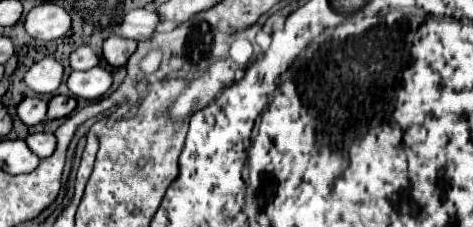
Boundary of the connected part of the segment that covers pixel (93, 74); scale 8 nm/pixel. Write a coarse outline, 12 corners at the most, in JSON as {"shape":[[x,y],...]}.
{"shape":[[94,66],[72,72],[66,84],[74,98],[96,100],[112,76]]}

